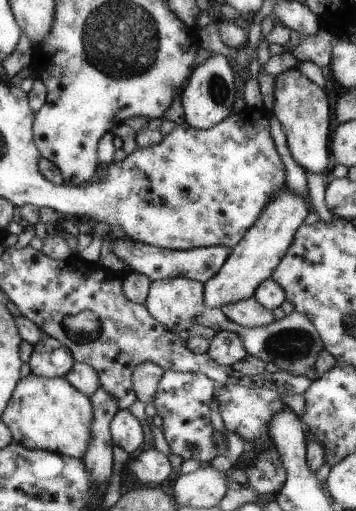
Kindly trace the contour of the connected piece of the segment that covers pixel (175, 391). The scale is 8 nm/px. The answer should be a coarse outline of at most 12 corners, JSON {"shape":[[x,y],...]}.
{"shape":[[165,371],[154,397],[171,452],[219,456],[210,403],[216,382]]}

